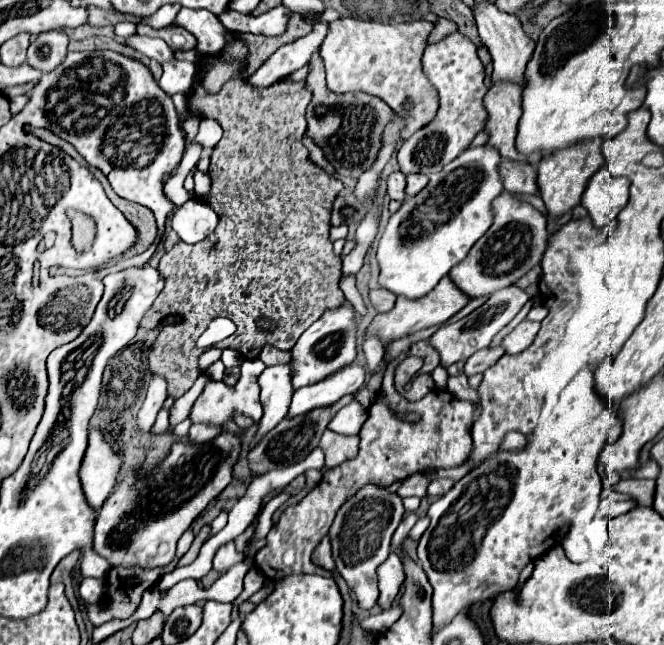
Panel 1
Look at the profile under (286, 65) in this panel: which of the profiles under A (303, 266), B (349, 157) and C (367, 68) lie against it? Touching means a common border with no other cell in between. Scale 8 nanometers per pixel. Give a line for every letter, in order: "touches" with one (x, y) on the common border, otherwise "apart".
A: touches (261, 87)
B: touches (311, 57)
C: touches (324, 38)

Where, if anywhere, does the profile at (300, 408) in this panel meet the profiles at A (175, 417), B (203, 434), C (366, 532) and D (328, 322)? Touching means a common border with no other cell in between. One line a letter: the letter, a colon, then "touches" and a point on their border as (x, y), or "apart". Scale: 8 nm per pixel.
A: apart
B: apart
C: apart
D: touches (324, 378)

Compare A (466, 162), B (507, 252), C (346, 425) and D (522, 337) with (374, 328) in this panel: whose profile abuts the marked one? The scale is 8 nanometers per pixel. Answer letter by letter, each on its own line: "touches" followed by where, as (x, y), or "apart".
A: touches (423, 295)
B: touches (457, 287)
C: apart
D: apart

